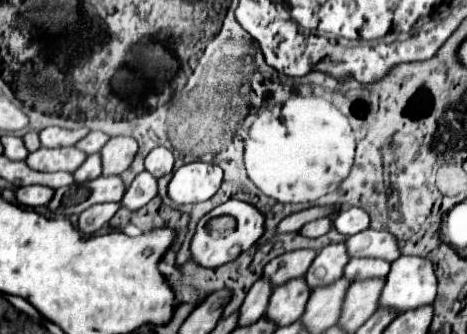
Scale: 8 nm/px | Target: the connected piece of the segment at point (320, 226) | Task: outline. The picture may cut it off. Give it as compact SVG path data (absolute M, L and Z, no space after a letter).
M322 217L322 219L316 219L316 221L306 223L306 225L300 229L300 235L304 235L304 237L322 237L324 233L330 231L330 227L332 227L330 219Z

